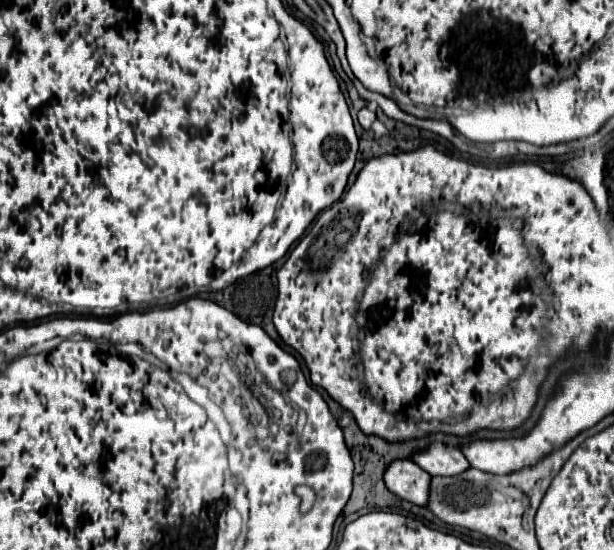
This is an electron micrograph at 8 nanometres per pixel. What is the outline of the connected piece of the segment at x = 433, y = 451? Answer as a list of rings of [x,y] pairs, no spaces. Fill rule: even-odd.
[[[433,441],[425,451],[415,453],[411,459],[429,475],[457,475],[469,469],[469,461],[463,457],[463,453],[457,447],[441,441]]]

